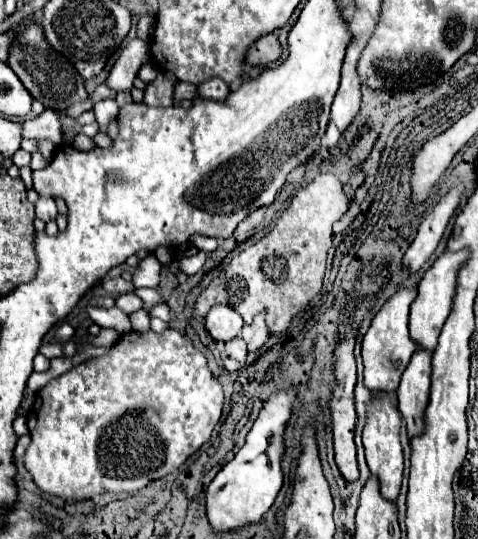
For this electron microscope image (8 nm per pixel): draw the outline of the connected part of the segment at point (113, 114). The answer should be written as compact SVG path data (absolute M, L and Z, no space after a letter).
M107 98L107 100L103 100L103 102L97 102L97 104L93 106L93 112L95 112L95 116L97 116L99 132L105 134L109 122L117 118L117 114L119 114L119 106L117 106L117 102L115 102L113 98Z

